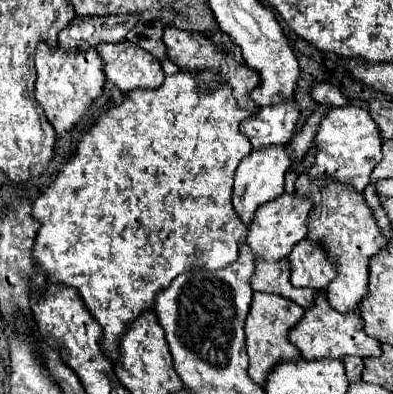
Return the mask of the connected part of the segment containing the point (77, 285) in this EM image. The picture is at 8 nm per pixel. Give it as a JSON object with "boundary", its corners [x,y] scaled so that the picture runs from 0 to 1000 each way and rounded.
{"boundary":[[[453,180],[448,190],[427,190],[422,206],[397,226],[341,226],[341,231],[321,236],[310,266],[280,272],[270,287],[260,287],[249,297],[249,307],[229,322],[229,332],[193,368],[183,404],[153,429],[148,449],[122,470],[122,480],[87,510],[81,546],[92,551],[92,561],[107,566],[107,576],[97,581],[81,652],[112,683],[122,713],[163,718],[173,728],[198,734],[219,784],[260,830],[257,883],[282,916],[295,916],[305,906],[300,865],[316,850],[321,825],[336,820],[361,789],[377,789],[392,779],[392,754],[402,739],[433,728],[438,708],[468,688],[483,688],[499,678],[565,683],[565,678],[595,668],[606,657],[606,617],[621,607],[621,591],[631,591],[631,576],[611,561],[611,551],[601,546],[601,536],[590,525],[590,480],[595,480],[590,470],[595,470],[595,434],[601,434],[611,404],[631,398],[641,383],[631,348],[611,338],[611,307],[636,297],[641,287],[631,277],[611,277],[601,266],[601,251],[590,246],[590,226],[580,216],[555,211],[529,236],[514,236],[509,211],[545,216],[550,185],[545,180],[514,180],[514,185]]]}

